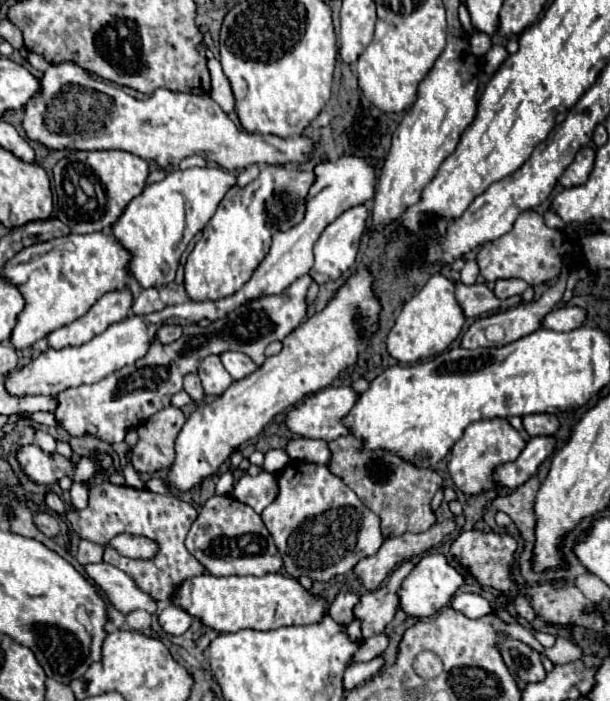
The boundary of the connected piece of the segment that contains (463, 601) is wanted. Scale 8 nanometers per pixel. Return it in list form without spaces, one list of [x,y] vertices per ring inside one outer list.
[[[459,593],[453,597],[451,605],[453,605],[453,609],[461,611],[463,615],[467,615],[471,619],[479,619],[483,615],[493,613],[489,603],[481,595],[475,595],[475,593]]]

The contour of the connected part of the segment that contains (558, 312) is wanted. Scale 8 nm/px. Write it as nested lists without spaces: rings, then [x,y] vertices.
[[[559,305],[543,319],[543,327],[553,329],[553,331],[573,331],[581,327],[585,319],[587,319],[585,309],[571,307],[571,305]]]

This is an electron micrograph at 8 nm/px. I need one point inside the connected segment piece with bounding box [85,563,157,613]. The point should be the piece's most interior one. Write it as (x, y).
(121, 591)

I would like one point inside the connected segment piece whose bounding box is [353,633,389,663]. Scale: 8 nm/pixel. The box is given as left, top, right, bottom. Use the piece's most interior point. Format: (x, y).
(370, 648)

